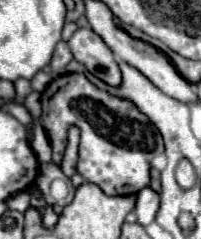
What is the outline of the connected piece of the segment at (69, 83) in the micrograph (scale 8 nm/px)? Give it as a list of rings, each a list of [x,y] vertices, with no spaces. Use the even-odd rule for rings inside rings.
[[[62,74],[42,92],[42,126],[52,144],[54,162],[66,148],[68,126],[72,124],[82,130],[76,170],[84,180],[98,184],[108,196],[130,196],[150,184],[150,160],[164,152],[164,140],[134,102],[100,90],[84,74]]]

